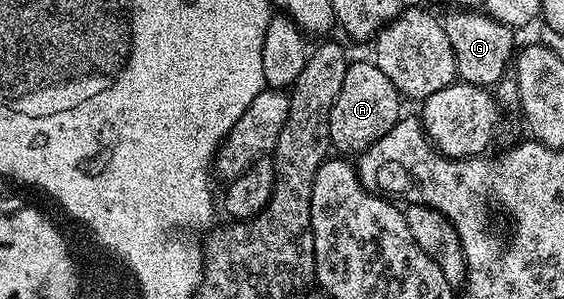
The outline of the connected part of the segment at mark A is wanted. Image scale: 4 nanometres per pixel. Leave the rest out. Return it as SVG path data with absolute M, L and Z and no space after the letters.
M369 59L347 63L344 86L340 86L340 94L336 94L330 115L331 145L342 151L339 153L357 154L372 146L372 142L384 138L400 119L398 100L400 93L396 86L392 86L392 82Z

